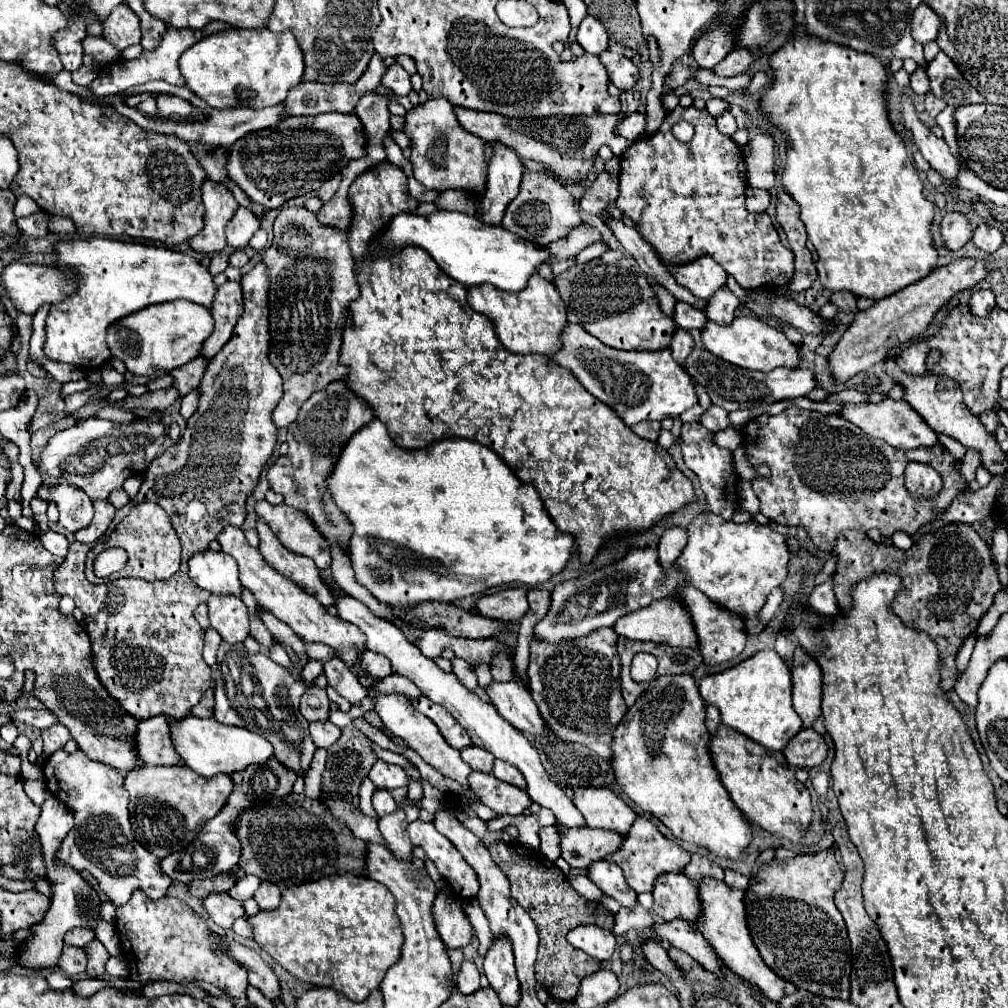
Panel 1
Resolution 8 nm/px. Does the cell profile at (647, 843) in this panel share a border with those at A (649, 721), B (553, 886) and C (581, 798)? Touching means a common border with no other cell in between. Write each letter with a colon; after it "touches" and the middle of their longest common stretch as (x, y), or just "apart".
A: touches (675, 839)
B: apart
C: touches (631, 826)

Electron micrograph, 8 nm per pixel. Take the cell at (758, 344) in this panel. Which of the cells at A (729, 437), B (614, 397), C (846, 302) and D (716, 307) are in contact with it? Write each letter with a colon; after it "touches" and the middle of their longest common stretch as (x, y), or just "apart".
A: apart
B: apart
C: apart
D: touches (720, 324)

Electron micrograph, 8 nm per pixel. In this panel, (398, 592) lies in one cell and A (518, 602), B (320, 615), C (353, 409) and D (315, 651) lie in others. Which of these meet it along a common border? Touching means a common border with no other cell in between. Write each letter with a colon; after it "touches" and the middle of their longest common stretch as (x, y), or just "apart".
A: touches (515, 584)
B: apart
C: touches (332, 496)
D: apart

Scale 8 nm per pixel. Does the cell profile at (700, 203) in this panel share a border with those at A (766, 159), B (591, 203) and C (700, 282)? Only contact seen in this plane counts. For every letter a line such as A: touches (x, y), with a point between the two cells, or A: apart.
A: touches (745, 170)
B: touches (618, 188)
C: touches (699, 258)

